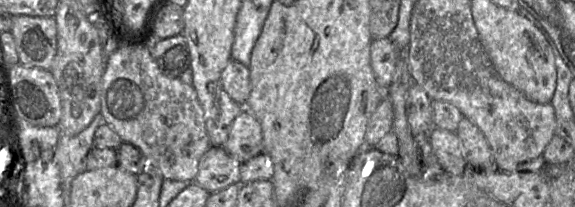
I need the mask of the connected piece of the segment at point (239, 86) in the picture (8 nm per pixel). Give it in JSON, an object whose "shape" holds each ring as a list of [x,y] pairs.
{"shape":[[[231,59],[221,74],[221,88],[245,107],[251,90],[249,67]]]}

